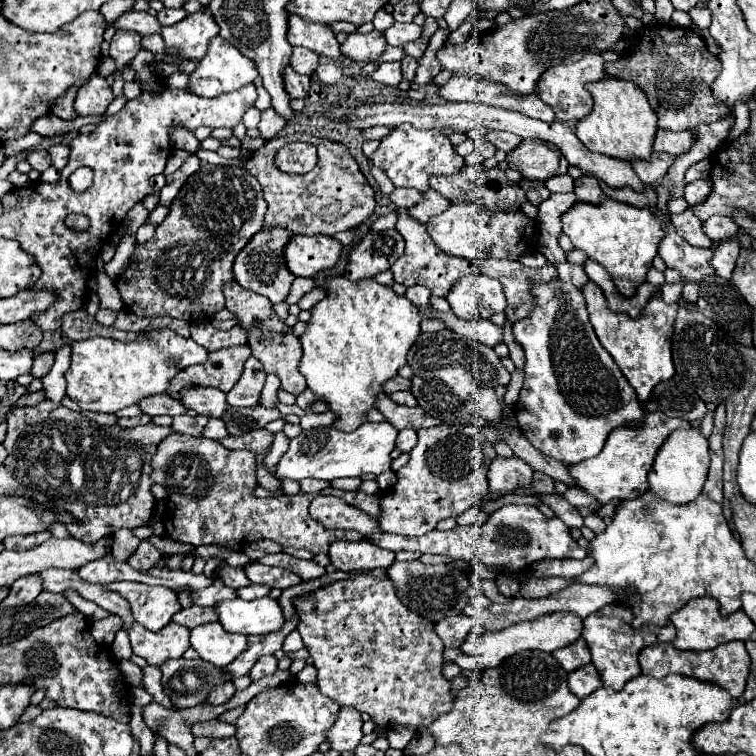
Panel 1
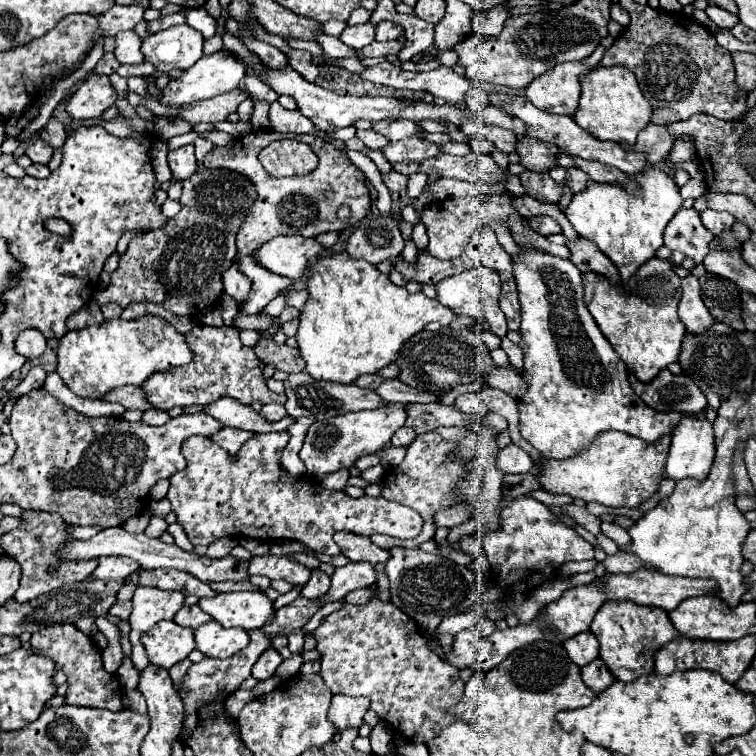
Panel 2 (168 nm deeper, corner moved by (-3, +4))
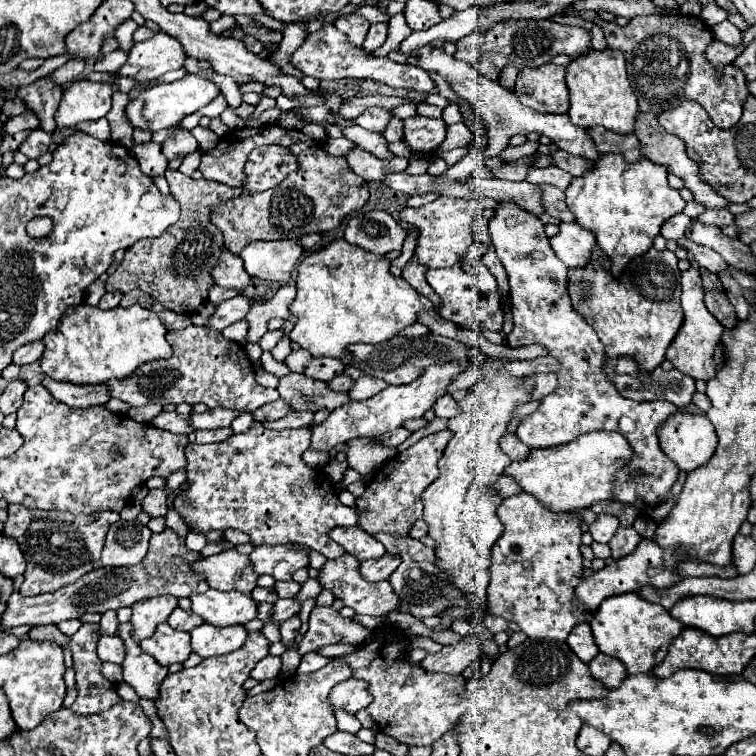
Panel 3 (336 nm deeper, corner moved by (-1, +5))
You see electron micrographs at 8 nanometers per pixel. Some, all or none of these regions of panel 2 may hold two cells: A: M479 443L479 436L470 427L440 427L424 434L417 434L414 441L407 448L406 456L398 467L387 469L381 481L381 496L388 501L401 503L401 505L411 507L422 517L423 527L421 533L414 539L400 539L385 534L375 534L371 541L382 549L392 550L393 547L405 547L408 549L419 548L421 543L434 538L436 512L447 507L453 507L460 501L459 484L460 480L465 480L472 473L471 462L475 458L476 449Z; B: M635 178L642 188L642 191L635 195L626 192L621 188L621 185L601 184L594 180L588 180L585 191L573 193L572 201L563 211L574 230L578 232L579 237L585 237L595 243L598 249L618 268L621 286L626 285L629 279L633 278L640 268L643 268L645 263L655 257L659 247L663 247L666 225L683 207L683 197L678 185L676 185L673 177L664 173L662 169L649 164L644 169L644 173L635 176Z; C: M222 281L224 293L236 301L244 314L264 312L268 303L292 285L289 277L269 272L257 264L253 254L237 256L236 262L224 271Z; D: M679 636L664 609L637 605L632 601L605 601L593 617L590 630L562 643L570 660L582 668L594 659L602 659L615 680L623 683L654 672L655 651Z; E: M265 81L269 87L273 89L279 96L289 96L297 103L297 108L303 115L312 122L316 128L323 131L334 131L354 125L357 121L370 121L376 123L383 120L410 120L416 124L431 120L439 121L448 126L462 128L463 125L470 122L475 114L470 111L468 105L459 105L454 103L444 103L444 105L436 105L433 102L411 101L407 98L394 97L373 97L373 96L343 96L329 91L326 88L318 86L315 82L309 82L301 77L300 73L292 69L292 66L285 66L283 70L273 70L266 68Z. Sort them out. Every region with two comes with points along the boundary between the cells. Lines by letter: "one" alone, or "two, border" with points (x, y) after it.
A: one
B: one
C: two, border (236, 261), (237, 267), (250, 280), (250, 290), (247, 296), (238, 304)
D: two, border (588, 630), (597, 641), (599, 657)
E: one

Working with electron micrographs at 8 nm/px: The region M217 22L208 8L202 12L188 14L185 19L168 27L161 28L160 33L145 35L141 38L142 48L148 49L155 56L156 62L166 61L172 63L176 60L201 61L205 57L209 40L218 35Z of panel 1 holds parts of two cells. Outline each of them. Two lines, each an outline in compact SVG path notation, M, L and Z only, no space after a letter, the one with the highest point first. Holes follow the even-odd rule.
M208 8L188 14L185 19L161 28L160 34L167 55L174 61L201 61L205 57L209 40L218 35L217 22Z
M160 33L142 36L141 45L142 48L148 49L151 51L151 53L153 53L156 62L174 62L174 59L171 56L167 55L167 52L165 52L164 42L162 41Z

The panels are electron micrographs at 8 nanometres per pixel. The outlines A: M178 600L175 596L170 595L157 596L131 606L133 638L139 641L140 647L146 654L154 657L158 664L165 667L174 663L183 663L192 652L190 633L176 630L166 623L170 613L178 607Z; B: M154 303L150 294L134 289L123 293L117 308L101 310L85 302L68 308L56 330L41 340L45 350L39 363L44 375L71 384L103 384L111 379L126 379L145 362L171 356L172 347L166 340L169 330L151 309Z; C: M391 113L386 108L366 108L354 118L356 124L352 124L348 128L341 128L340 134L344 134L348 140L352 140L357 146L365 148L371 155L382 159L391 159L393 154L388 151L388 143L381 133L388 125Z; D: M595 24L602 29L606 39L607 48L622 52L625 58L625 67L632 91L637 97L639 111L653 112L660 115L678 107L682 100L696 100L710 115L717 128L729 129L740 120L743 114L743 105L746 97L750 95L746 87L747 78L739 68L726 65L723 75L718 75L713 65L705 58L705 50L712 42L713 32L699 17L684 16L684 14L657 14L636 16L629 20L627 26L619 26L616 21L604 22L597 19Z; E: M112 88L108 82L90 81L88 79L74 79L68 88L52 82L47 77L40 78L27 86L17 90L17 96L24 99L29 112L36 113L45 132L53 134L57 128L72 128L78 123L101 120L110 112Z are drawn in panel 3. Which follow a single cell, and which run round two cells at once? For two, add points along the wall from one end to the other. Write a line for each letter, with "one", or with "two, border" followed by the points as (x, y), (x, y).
A: two, border (165, 622), (160, 623), (150, 637), (139, 641)
B: two, border (119, 305), (126, 307), (138, 304), (150, 309)
C: two, border (355, 124), (370, 131), (380, 133)
D: one
E: two, border (64, 89), (54, 115), (57, 127)

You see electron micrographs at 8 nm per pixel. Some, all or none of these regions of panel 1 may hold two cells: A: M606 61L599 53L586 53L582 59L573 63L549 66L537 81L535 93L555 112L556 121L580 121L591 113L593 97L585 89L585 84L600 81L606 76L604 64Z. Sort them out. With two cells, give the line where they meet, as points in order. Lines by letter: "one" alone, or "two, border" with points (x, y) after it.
A: one

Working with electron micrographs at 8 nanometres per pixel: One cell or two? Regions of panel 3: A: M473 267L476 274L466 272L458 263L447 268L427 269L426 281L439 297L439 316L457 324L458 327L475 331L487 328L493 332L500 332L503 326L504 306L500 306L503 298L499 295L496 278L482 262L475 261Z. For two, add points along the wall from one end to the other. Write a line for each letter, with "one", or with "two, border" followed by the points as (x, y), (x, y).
A: one

